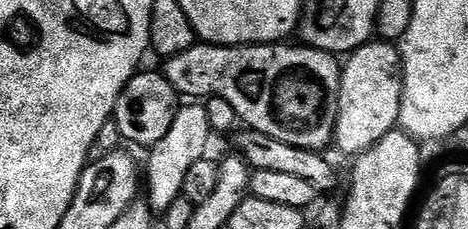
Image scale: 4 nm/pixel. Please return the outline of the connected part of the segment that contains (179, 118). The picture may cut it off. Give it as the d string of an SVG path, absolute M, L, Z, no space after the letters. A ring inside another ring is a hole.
M199 101L188 104L188 107L187 104L180 106L175 112L173 125L169 125L169 133L165 133L165 137L161 137L161 141L150 148L148 155L151 156L147 159L147 167L145 163L145 199L155 213L167 212L173 201L182 196L185 176L189 169L193 169L193 165L197 165L197 161L208 154L207 146L213 138L206 106Z

